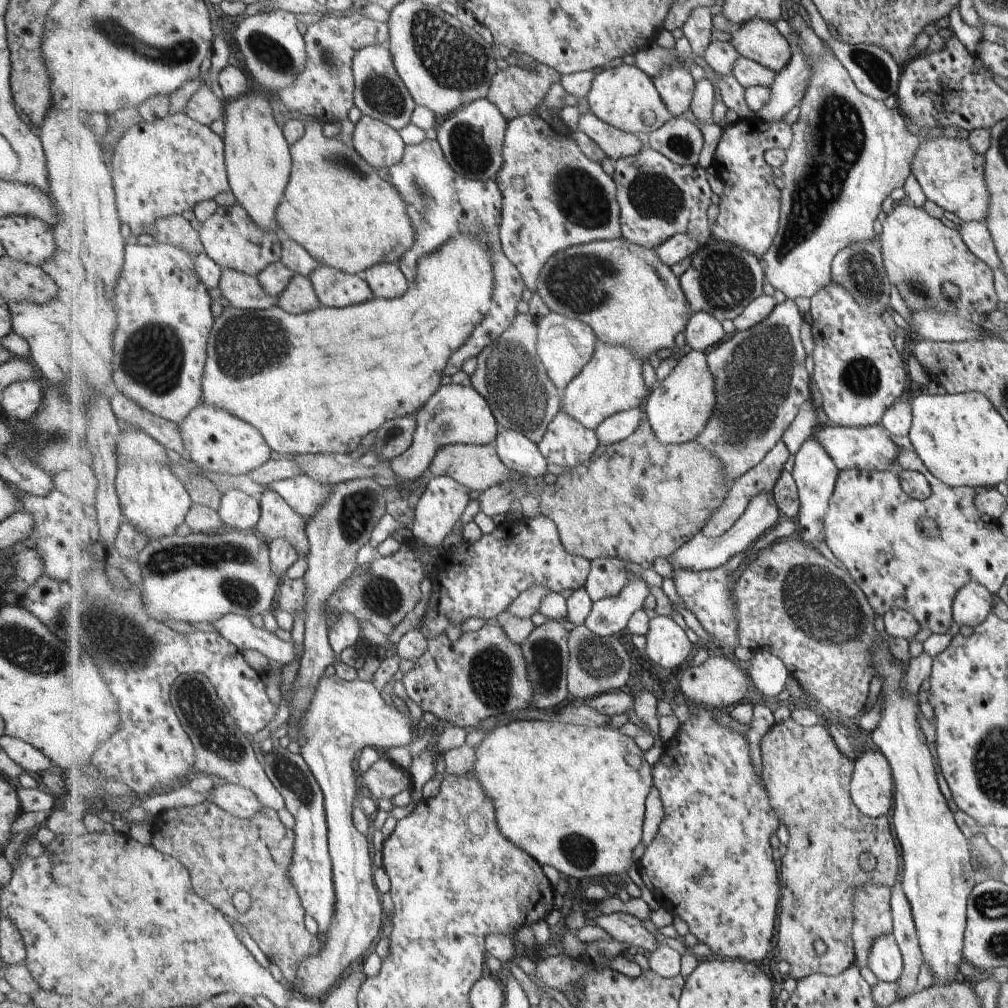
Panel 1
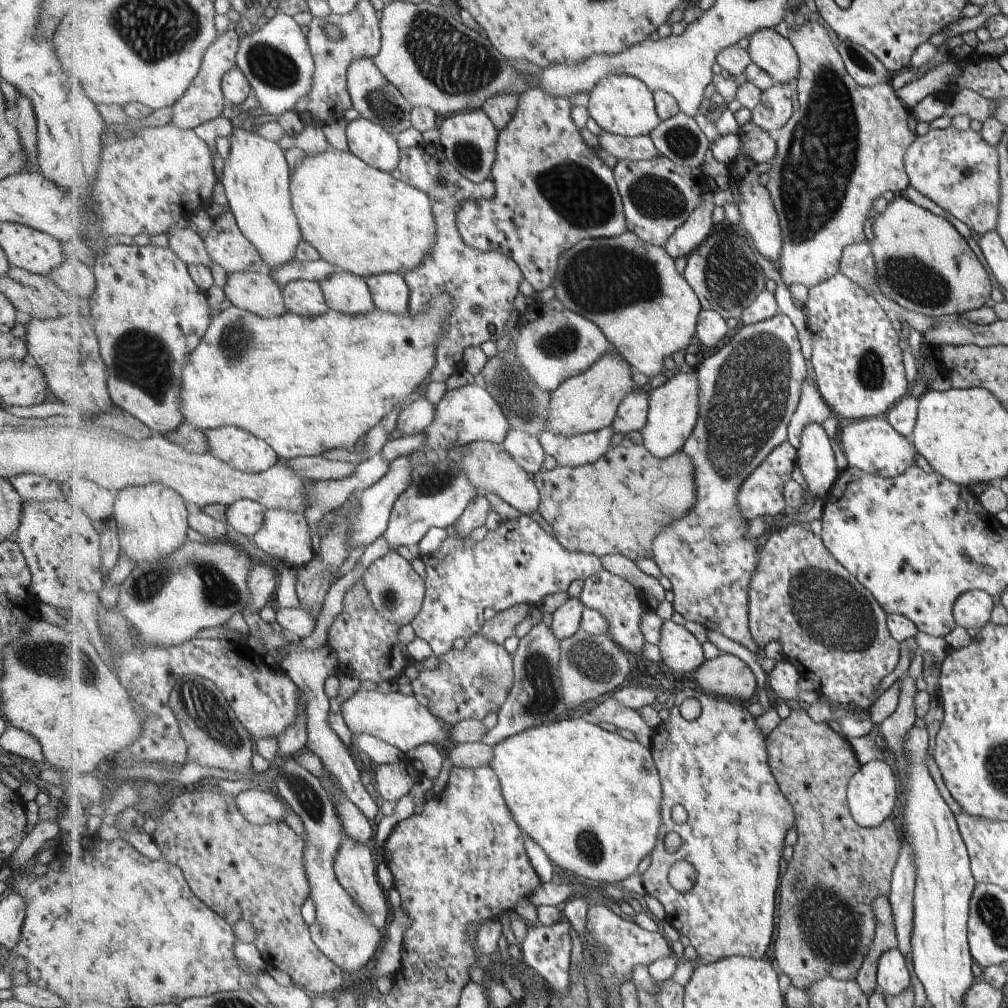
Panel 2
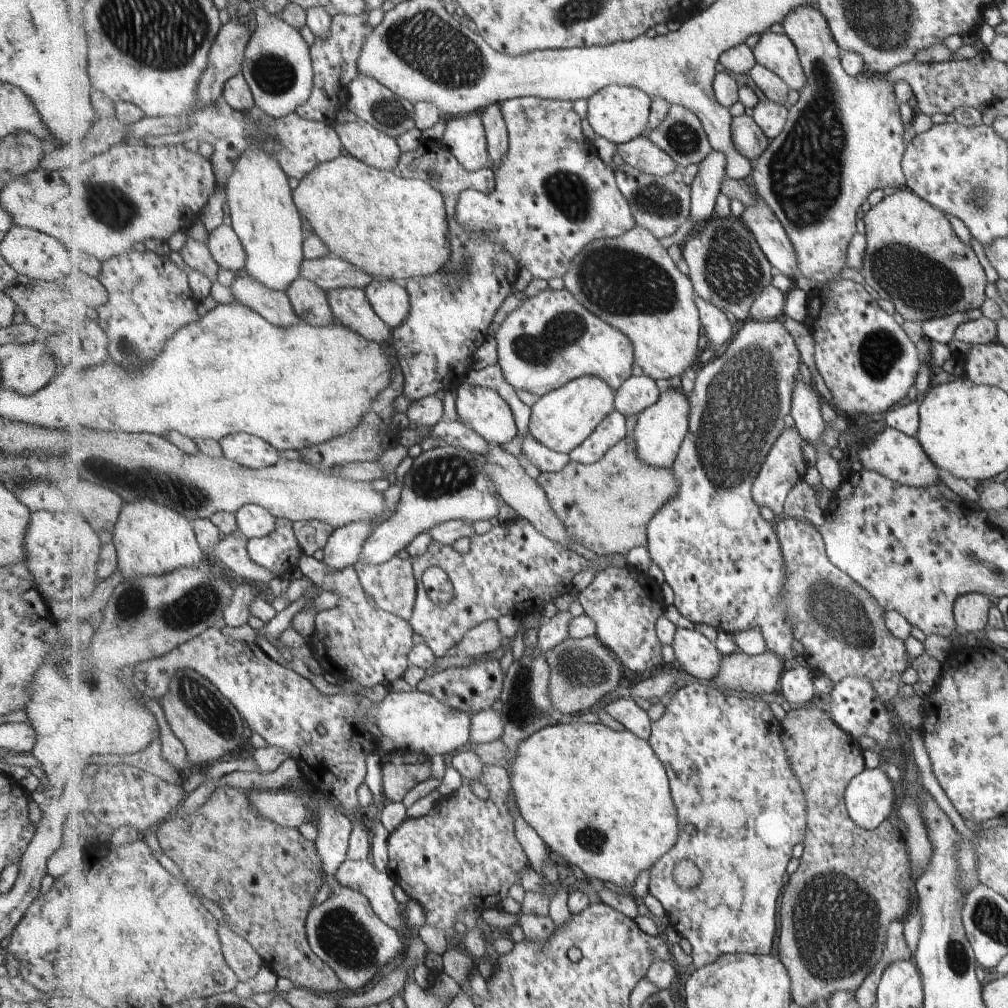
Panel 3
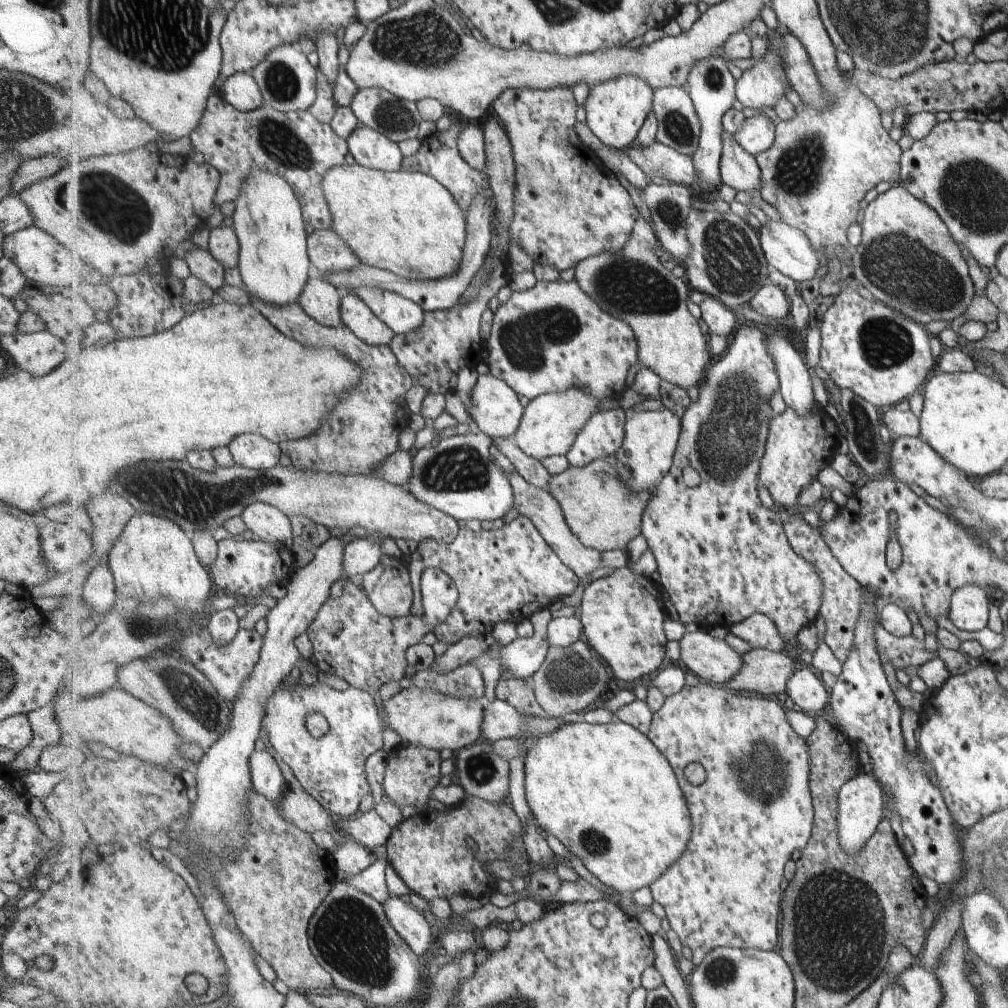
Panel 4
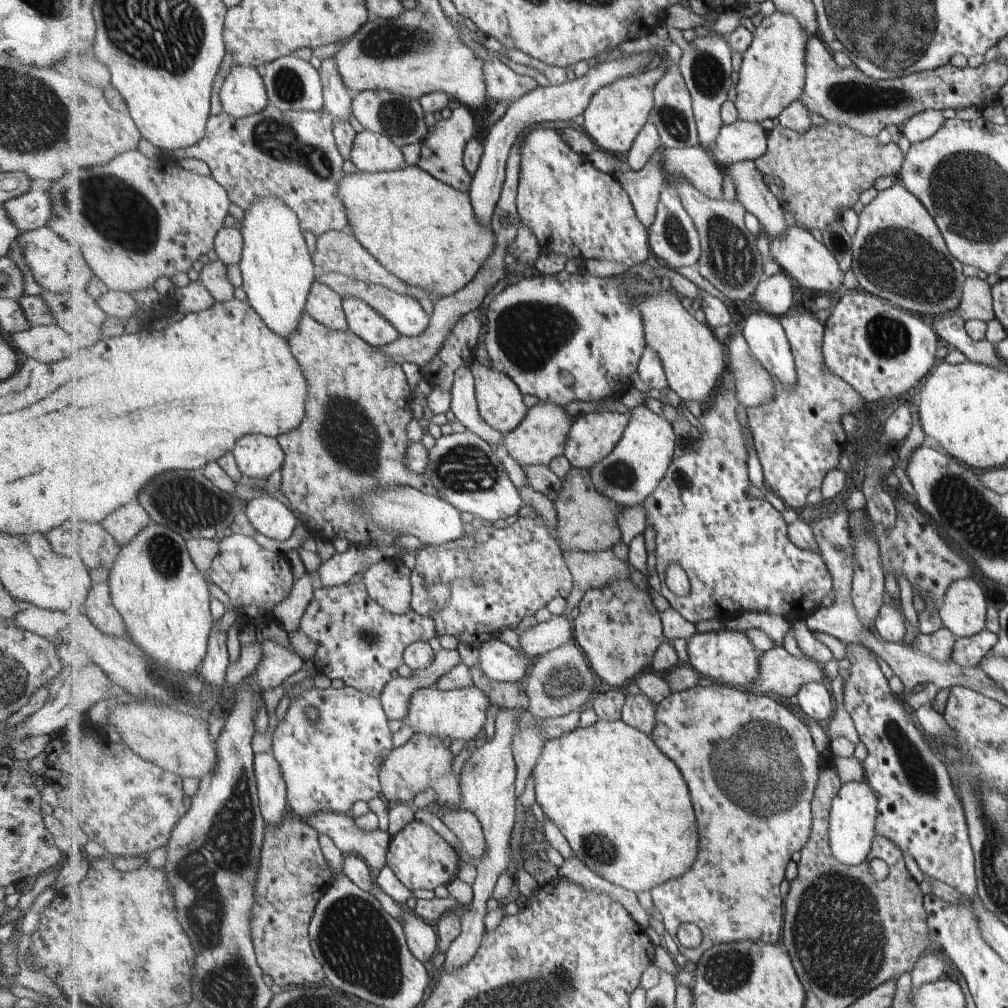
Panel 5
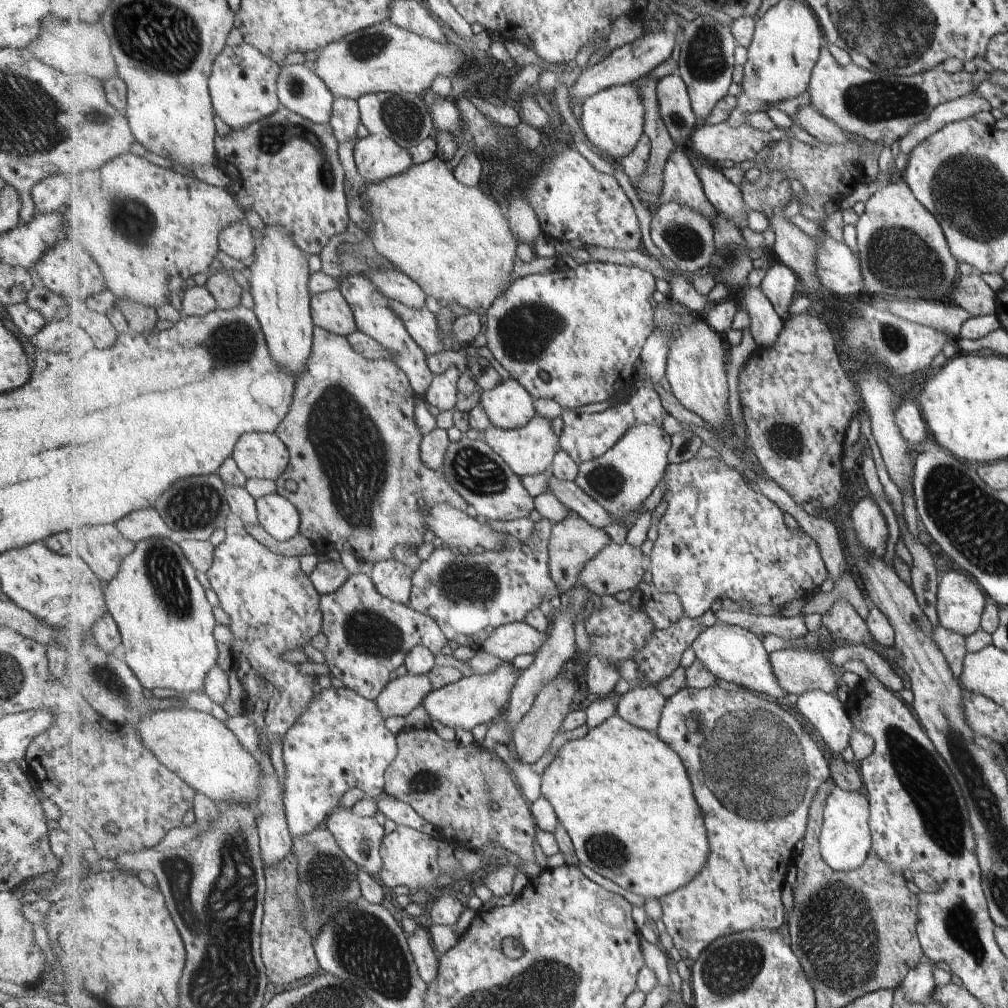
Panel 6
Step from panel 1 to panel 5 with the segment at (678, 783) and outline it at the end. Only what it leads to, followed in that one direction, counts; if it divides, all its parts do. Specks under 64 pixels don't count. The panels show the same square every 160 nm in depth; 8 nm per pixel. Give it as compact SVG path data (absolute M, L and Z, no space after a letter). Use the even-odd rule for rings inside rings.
M714 682L710 686L695 686L689 690L672 693L657 707L657 726L653 730L652 738L665 752L665 755L668 755L677 764L688 783L690 794L693 796L693 806L697 810L697 820L699 820L701 854L685 876L653 889L652 898L654 907L663 917L662 922L665 924L666 931L679 947L680 954L688 960L690 967L699 963L706 950L710 950L713 946L743 940L777 943L777 940L781 938L781 933L784 933L786 900L783 900L781 892L786 890L785 870L787 870L787 864L791 862L793 854L803 851L813 837L813 800L817 784L821 780L823 766L823 755L821 750L817 750L817 742L813 742L813 730L809 730L809 725L809 722L801 722L797 718L797 714L793 714L793 710L785 708L781 702L777 702L769 694L757 694L753 693L753 690L742 689L741 686L726 686L718 682ZM687 922L693 922L703 930L703 935L706 937L704 948L699 950L680 948L677 932L679 932L679 926L683 926Z

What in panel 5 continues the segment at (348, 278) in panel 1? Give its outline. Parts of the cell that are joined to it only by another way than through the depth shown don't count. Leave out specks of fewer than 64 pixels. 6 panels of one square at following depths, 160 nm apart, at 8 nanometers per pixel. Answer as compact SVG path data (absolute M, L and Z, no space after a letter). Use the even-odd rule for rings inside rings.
M345 298L345 313L350 331L373 347L385 347L402 338L387 318L361 298Z

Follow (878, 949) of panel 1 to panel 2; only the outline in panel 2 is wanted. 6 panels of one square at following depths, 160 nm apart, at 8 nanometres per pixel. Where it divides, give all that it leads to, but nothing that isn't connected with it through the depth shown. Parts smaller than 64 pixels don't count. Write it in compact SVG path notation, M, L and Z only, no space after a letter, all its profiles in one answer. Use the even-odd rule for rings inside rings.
M899 947L888 950L880 958L878 966L878 986L890 995L904 993L911 984L911 970L905 962L905 955Z

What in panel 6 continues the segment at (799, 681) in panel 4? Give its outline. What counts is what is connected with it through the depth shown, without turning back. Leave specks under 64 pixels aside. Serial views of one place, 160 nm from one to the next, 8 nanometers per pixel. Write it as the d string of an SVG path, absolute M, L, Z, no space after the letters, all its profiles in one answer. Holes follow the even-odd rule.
M819 689L802 694L796 703L799 712L819 732L822 740L831 750L833 756L839 756L840 752L843 752L850 745L850 740L852 739L851 732L855 730L853 722L849 718L849 712L847 712L847 708L845 708L845 704L843 703L835 694Z

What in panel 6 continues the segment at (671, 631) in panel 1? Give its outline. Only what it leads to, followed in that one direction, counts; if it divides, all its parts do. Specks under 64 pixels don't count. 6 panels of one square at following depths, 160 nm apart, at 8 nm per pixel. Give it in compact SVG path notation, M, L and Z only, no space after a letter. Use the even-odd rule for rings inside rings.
M717 622L697 637L692 648L697 660L701 661L718 679L723 678L739 687L753 690L754 693L770 694L775 699L785 696L786 690L777 680L770 653L765 650L761 637L740 624L727 625Z

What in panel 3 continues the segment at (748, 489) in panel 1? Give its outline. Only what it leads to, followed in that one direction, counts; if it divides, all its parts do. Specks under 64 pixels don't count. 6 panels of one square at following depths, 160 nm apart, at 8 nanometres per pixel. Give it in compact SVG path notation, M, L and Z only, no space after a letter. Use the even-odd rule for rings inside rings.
M787 426L784 433L779 437L779 440L773 445L772 452L768 454L759 476L753 483L752 495L756 500L757 506L761 508L767 506L775 514L783 514L784 506L791 489L798 482L803 481L805 472L807 472L807 462L803 458L803 450L801 450L801 446L805 443L806 441L797 428Z

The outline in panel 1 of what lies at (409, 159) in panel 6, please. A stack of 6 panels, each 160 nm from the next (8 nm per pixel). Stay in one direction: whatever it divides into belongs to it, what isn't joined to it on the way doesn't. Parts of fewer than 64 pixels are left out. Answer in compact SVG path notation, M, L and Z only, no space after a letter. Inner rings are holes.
M362 115L356 122L354 147L357 149L357 152L377 170L388 169L395 166L398 162L401 162L406 151L406 145L400 131L395 130L386 122L377 120L369 115Z

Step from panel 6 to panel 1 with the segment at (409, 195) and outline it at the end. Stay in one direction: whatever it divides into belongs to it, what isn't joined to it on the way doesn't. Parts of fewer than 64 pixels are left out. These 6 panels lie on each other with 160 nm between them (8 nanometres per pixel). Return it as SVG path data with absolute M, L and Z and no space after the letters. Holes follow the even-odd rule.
M309 119L305 136L293 144L291 152L292 176L290 177L288 188L285 191L283 201L280 202L279 210L276 214L279 226L284 229L290 238L302 244L321 265L329 265L349 274L363 274L368 268L380 265L384 262L399 262L399 258L401 258L401 256L413 246L413 242L416 241L416 230L413 226L412 218L409 216L408 206L401 196L401 193L389 181L385 180L378 173L378 170L374 166L371 166L371 164L357 152L354 146L350 147L338 136L327 138L327 136L323 134L323 127L319 120Z

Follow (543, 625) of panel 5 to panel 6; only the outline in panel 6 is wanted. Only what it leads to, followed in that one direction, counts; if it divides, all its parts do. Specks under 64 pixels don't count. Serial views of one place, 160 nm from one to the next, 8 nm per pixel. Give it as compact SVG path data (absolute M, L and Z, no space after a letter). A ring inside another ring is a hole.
M527 622L509 623L497 629L477 650L478 653L491 653L511 663L519 654L532 654L535 657L547 639L545 633Z

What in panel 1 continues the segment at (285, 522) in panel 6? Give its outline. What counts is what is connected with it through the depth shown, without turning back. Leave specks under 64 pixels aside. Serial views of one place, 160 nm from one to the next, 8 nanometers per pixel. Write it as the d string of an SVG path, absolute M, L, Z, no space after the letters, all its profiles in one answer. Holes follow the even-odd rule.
M239 489L222 493L218 511L227 529L242 531L256 530L262 515L259 497L250 496Z

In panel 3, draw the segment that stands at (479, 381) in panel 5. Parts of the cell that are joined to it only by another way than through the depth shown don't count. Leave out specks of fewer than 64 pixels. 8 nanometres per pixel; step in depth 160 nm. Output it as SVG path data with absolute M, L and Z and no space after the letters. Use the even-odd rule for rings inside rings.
M463 383L456 392L455 408L457 419L460 419L465 427L478 433L489 446L507 444L517 436L517 424L511 406L505 402L505 398L499 392L491 388Z

